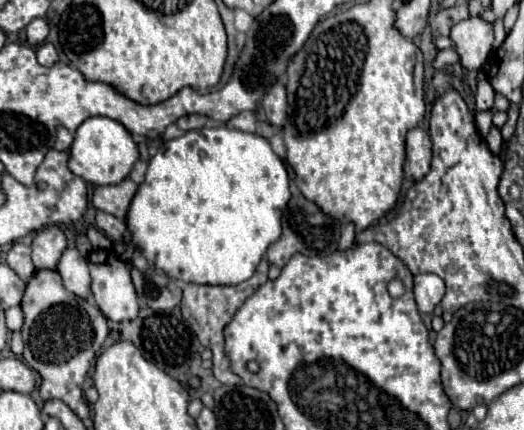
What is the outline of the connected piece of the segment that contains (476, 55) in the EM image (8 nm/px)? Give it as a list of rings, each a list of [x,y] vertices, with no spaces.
[[[479,16],[467,18],[451,28],[451,40],[461,66],[467,70],[479,70],[487,62],[493,46],[493,26],[485,24]]]

